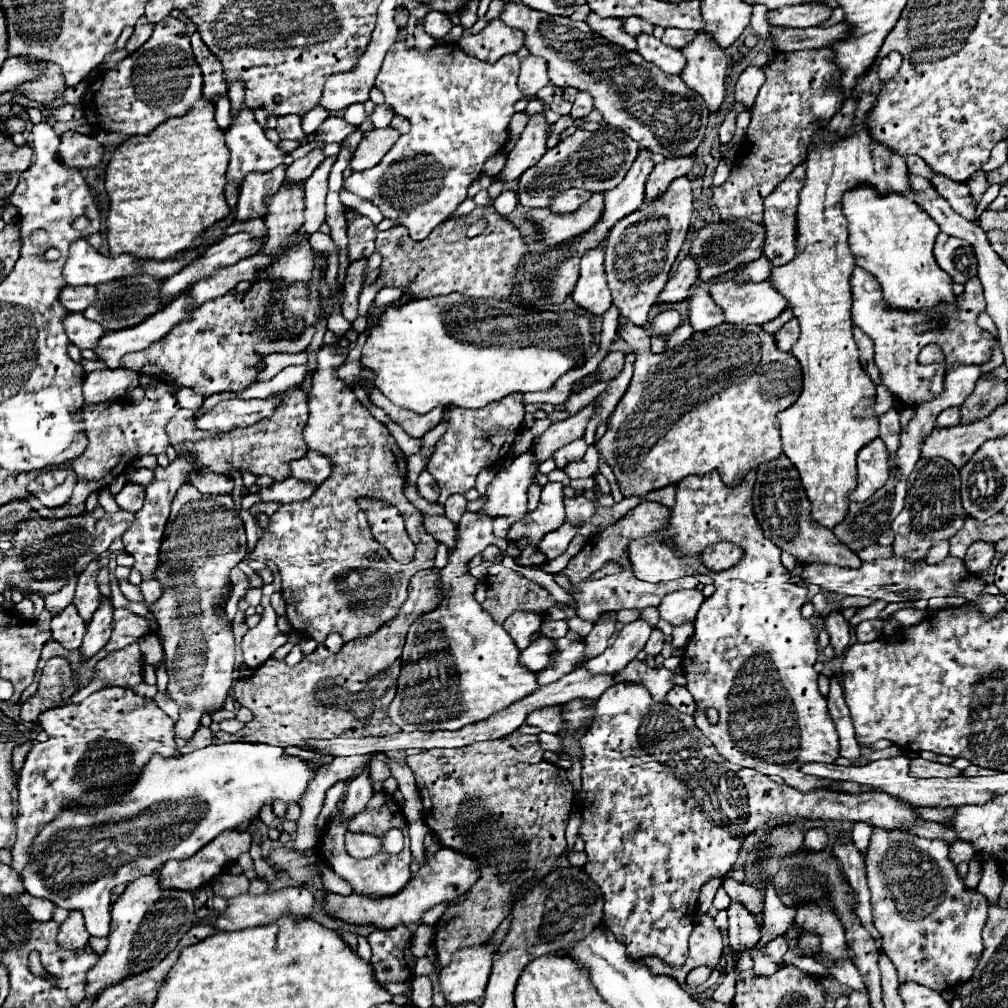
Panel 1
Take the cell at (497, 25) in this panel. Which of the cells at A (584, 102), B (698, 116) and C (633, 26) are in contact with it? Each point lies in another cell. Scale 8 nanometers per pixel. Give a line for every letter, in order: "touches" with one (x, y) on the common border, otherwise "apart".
A: apart
B: touches (514, 27)
C: apart

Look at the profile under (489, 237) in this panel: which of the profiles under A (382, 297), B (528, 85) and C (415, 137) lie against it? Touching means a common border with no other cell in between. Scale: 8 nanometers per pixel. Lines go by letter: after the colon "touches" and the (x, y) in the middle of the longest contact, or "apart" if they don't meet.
A: touches (393, 287)
B: apart
C: touches (425, 236)

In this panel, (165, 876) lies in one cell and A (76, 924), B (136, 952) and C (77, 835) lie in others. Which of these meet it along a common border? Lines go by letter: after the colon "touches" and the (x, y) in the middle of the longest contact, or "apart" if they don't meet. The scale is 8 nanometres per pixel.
A: apart
B: touches (170, 888)
C: touches (182, 859)

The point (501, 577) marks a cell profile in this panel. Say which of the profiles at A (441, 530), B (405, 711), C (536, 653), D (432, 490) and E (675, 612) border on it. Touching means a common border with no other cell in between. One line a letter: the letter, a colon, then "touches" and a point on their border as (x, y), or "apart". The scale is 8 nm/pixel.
A: apart
B: touches (490, 616)
C: apart
D: apart
E: apart

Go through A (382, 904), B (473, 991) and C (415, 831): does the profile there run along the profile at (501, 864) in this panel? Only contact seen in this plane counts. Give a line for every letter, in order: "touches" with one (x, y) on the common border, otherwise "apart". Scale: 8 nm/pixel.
A: touches (468, 856)
B: touches (462, 949)
C: touches (426, 824)

